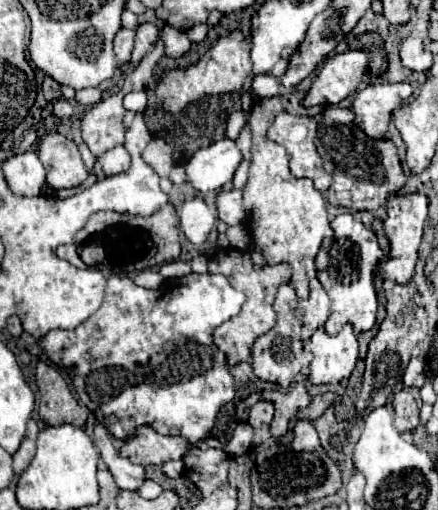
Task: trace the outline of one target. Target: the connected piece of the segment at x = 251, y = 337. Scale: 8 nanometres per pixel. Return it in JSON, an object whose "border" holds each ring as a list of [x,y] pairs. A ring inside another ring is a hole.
{"border":[[[221,248],[221,250],[217,250],[209,256],[209,272],[211,274],[225,274],[229,278],[229,284],[235,290],[241,290],[247,296],[247,302],[243,306],[243,314],[239,314],[237,318],[231,318],[229,322],[221,324],[215,330],[213,340],[217,342],[217,348],[225,352],[229,366],[251,360],[253,342],[261,334],[269,332],[277,322],[275,312],[273,312],[273,300],[275,300],[277,288],[291,280],[291,266],[289,264],[275,264],[275,266],[265,264],[263,268],[255,268],[255,264],[251,260],[251,254],[247,250]]]}

